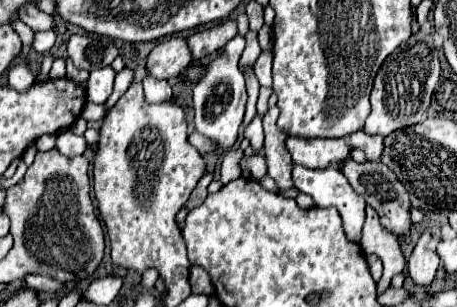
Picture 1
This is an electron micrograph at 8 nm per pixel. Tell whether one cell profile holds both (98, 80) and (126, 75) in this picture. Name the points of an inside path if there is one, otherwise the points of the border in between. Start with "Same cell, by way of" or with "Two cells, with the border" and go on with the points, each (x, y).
Two cells, with the border (104, 104), (107, 102), (107, 99), (111, 96), (112, 90), (114, 89), (114, 80), (116, 77), (116, 72)

